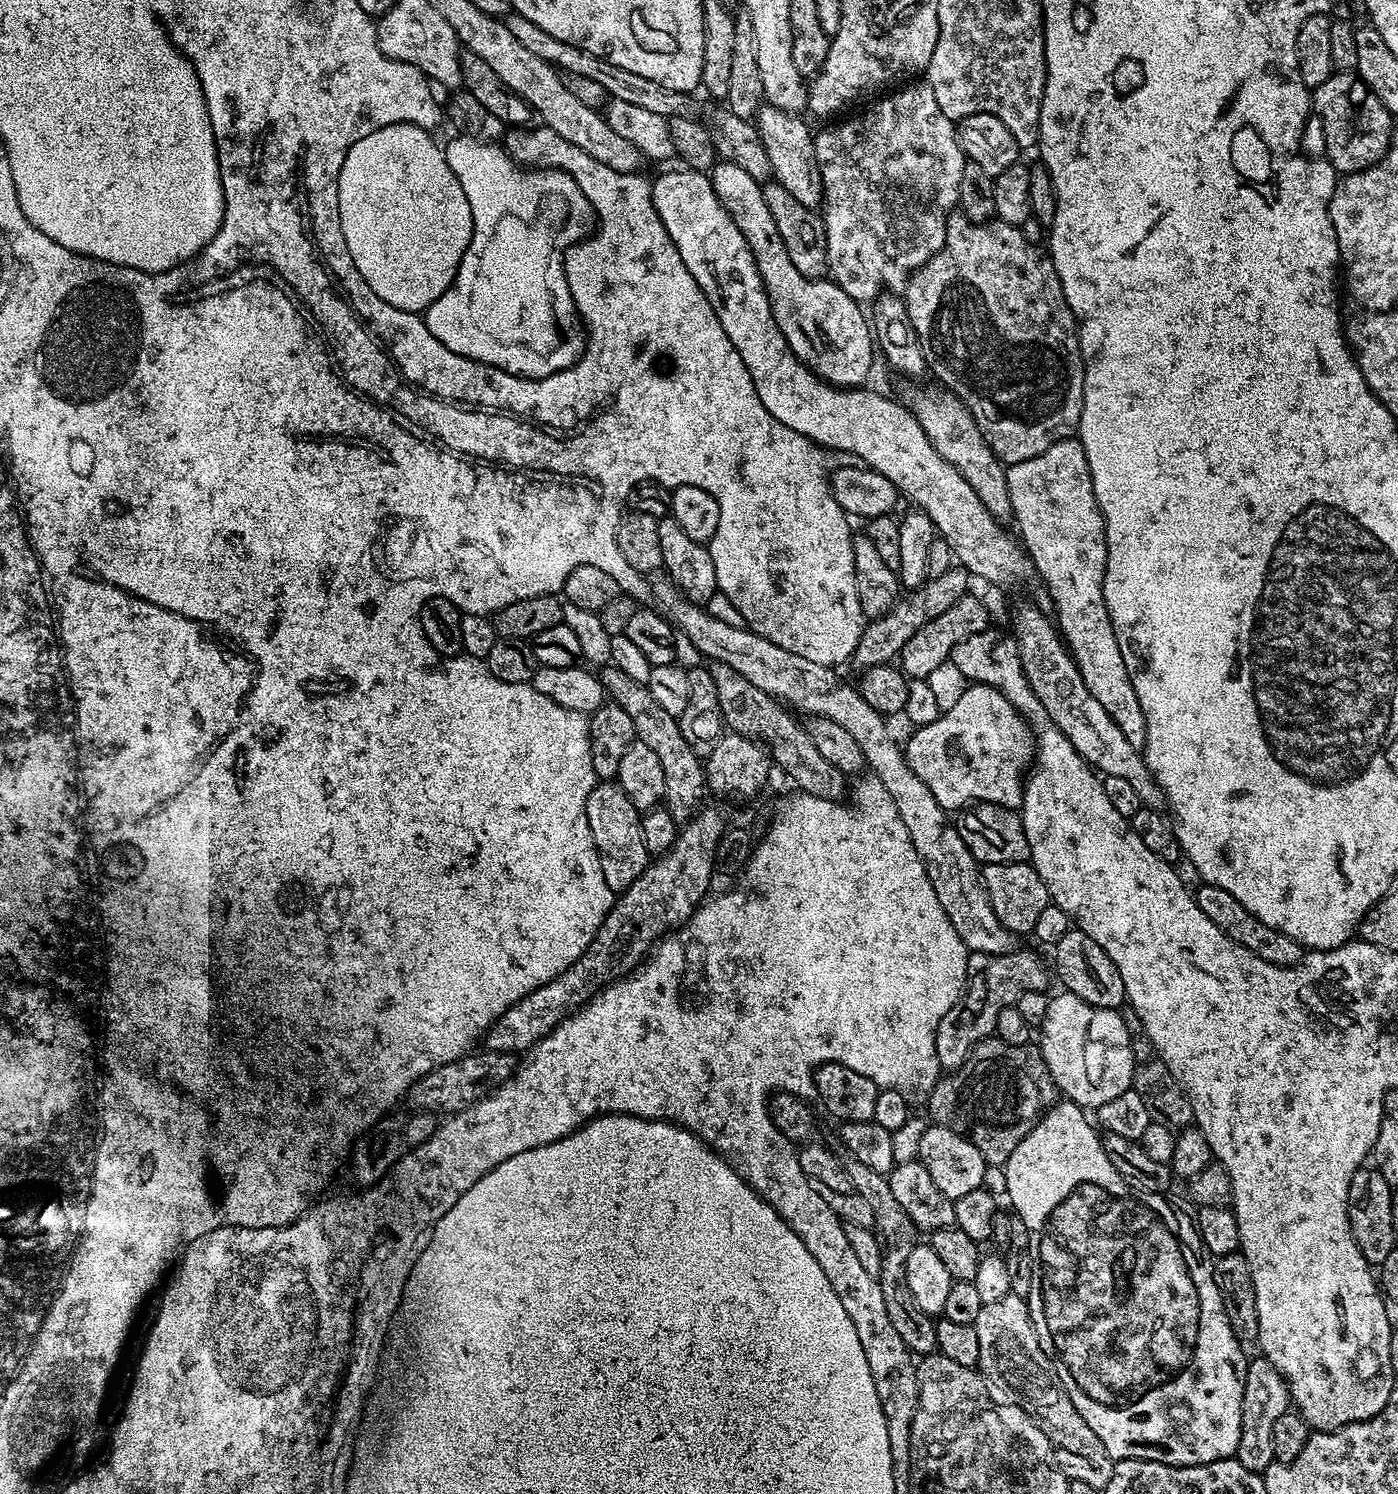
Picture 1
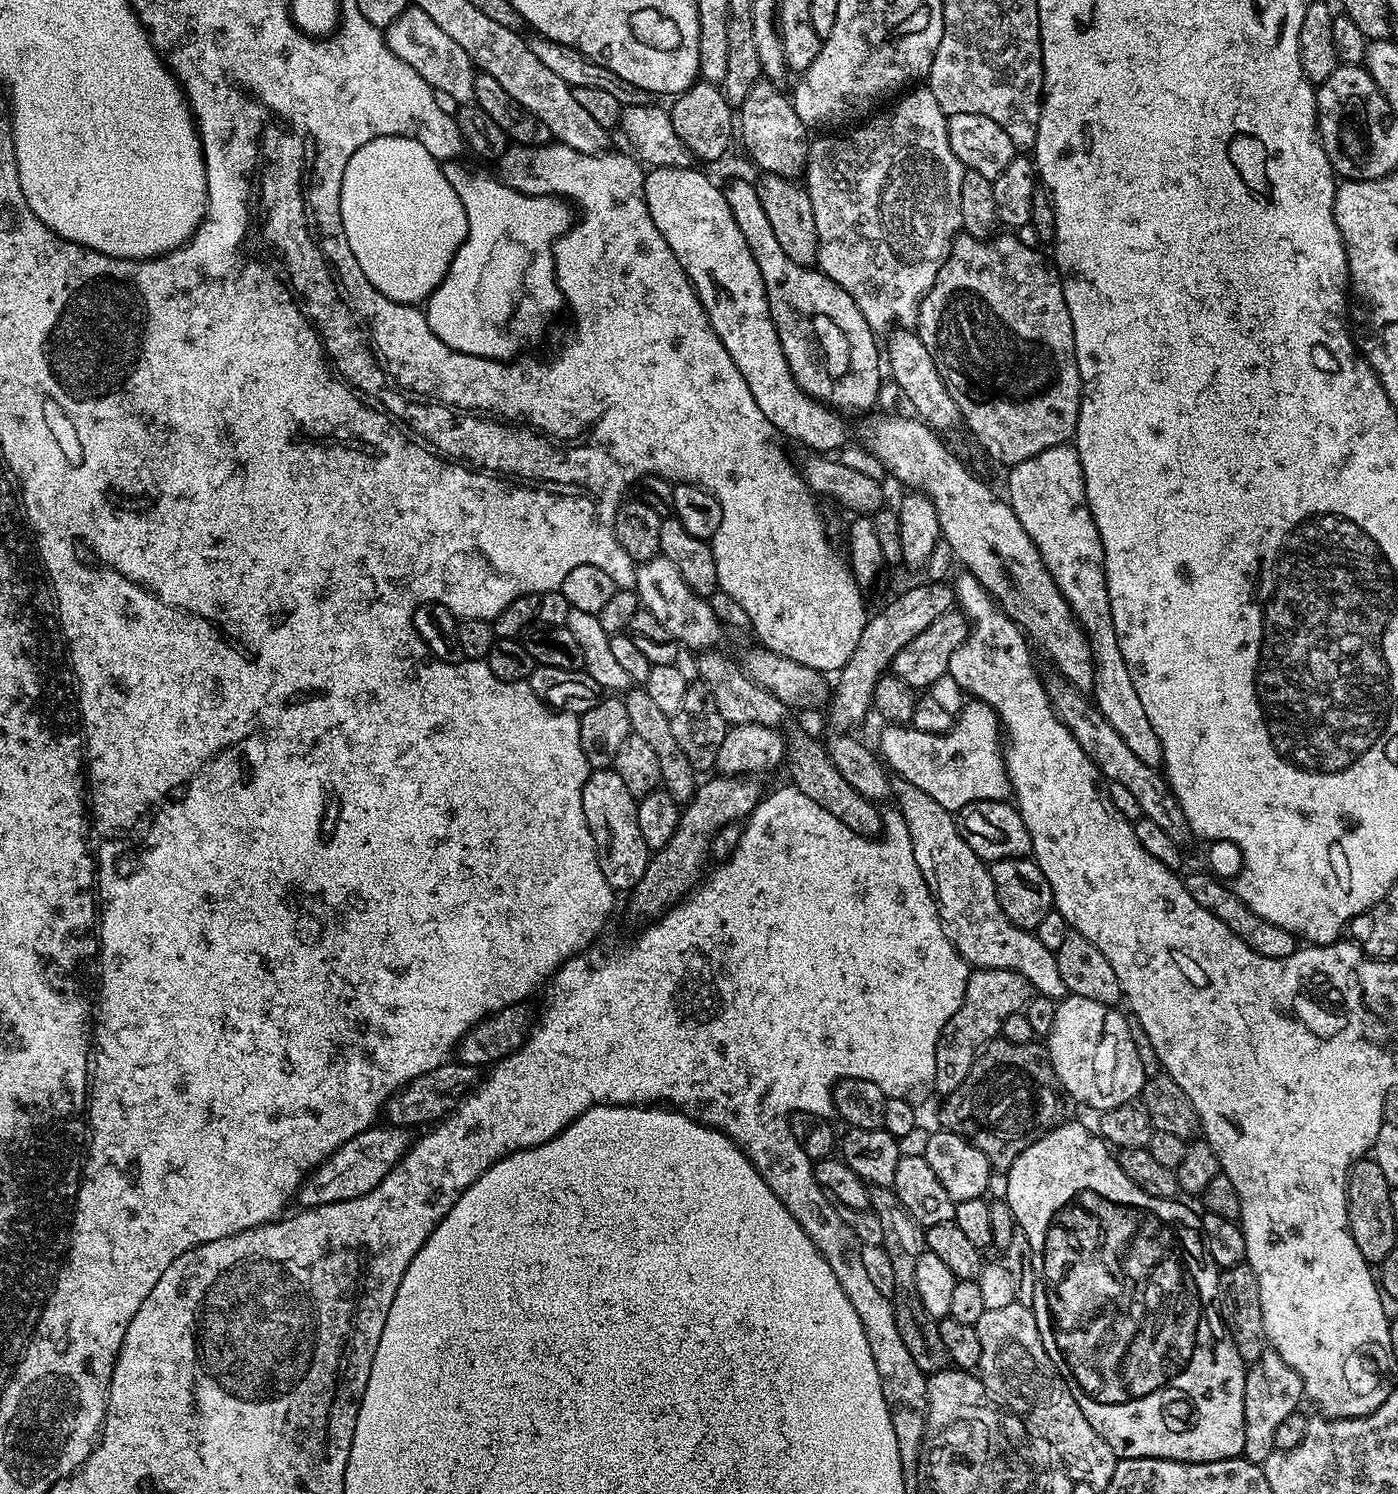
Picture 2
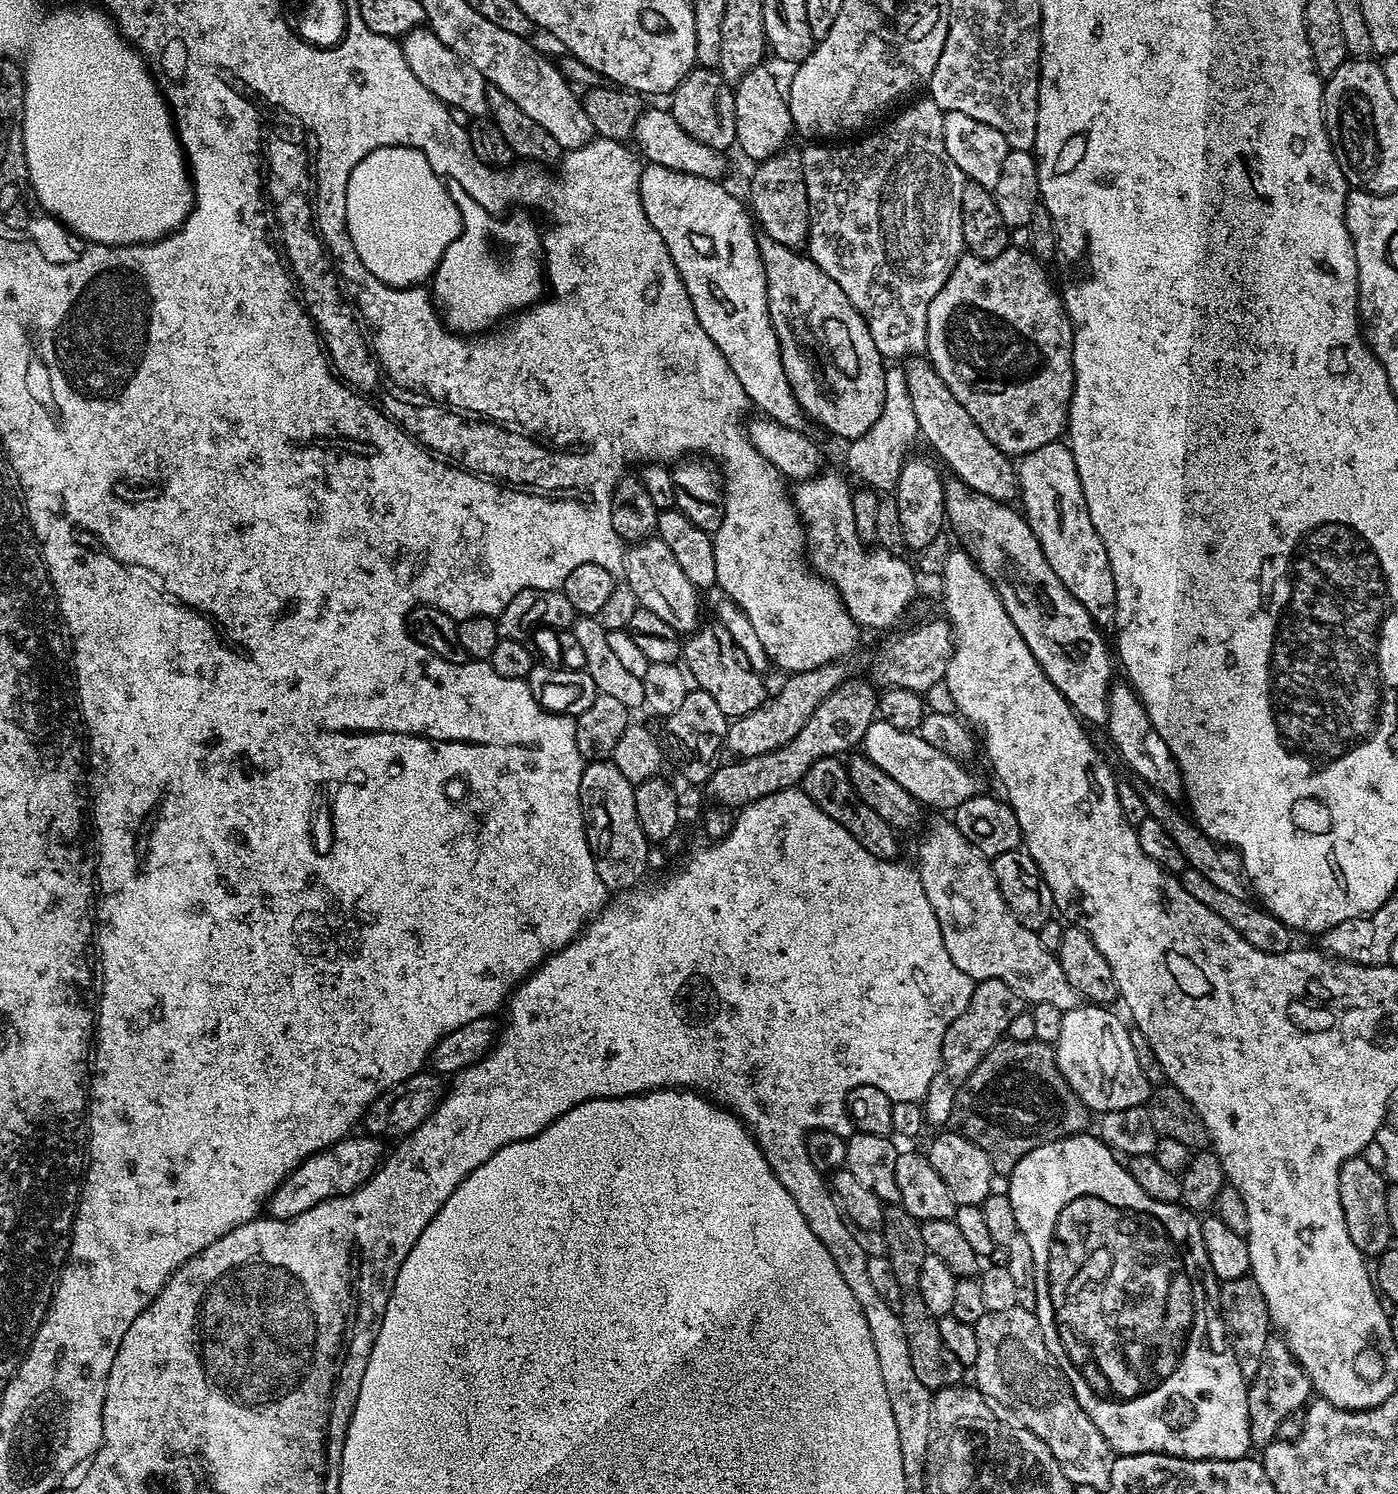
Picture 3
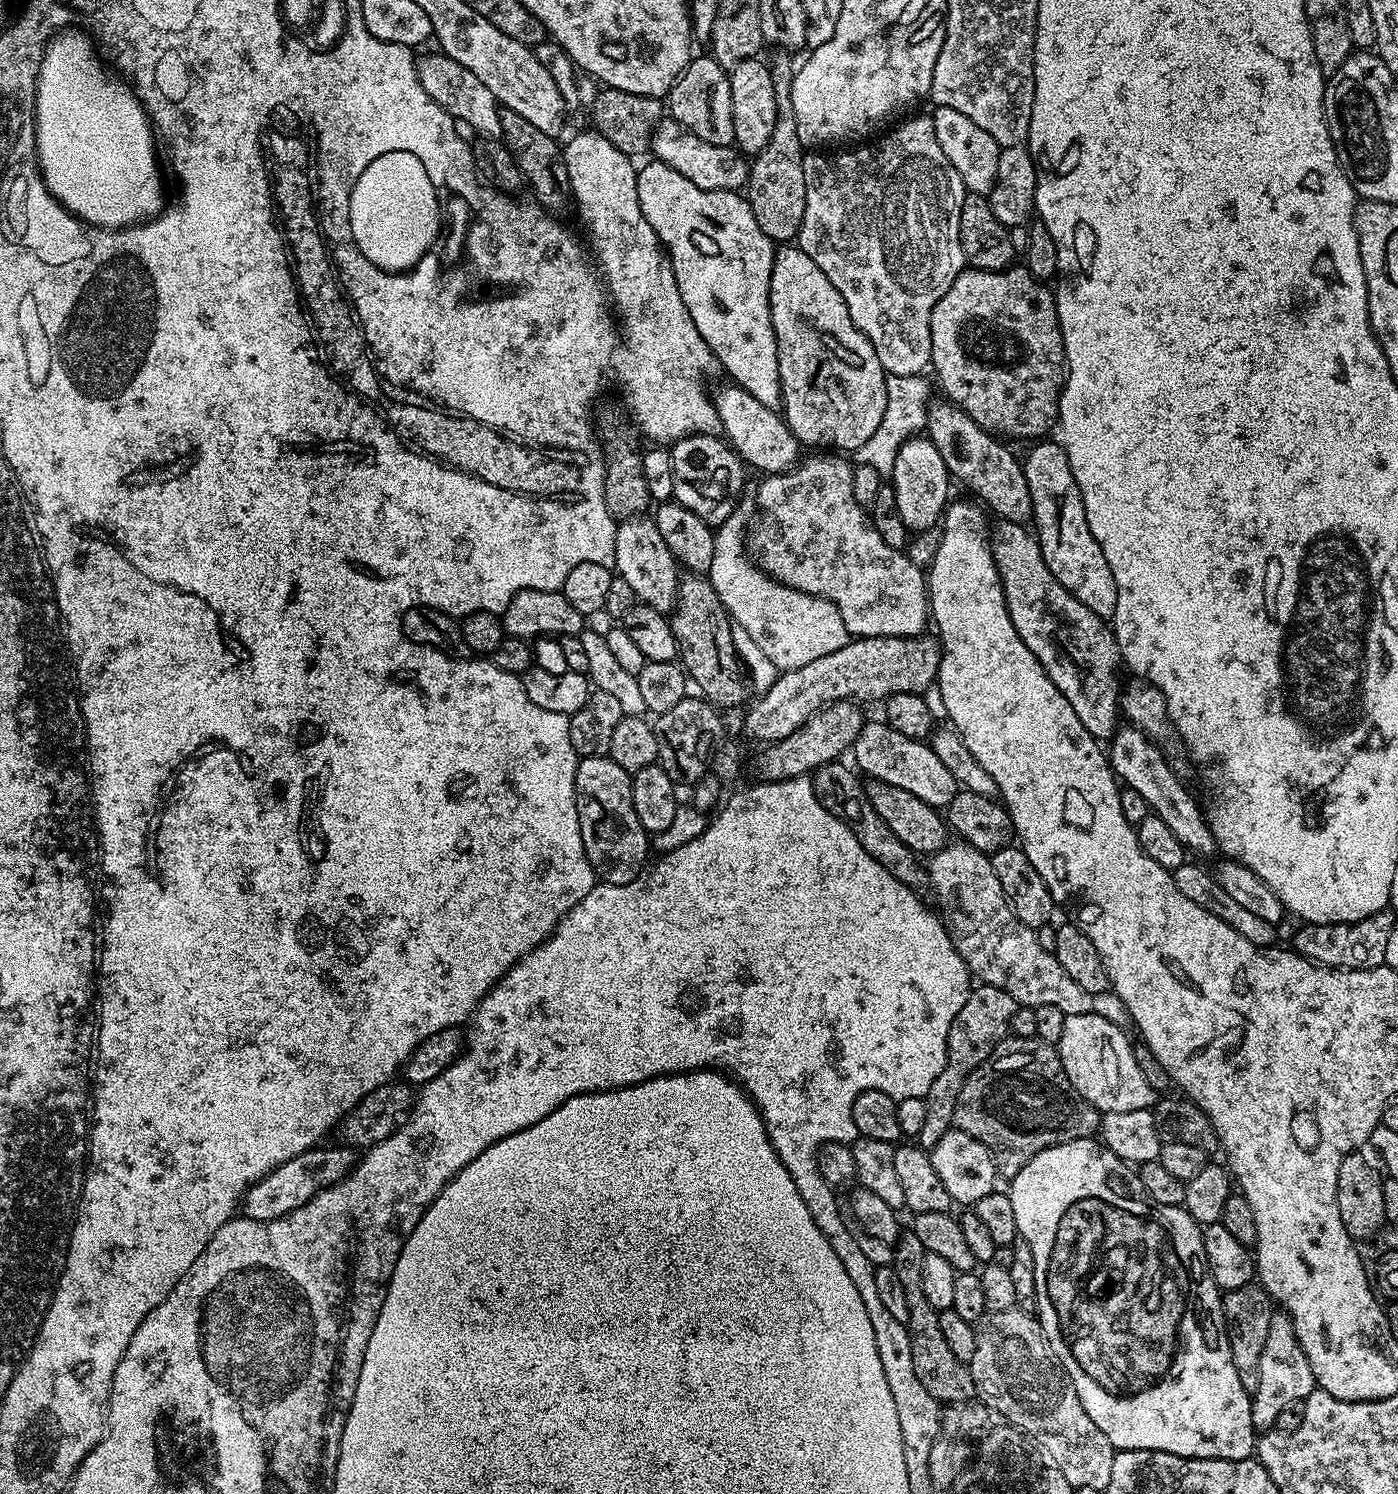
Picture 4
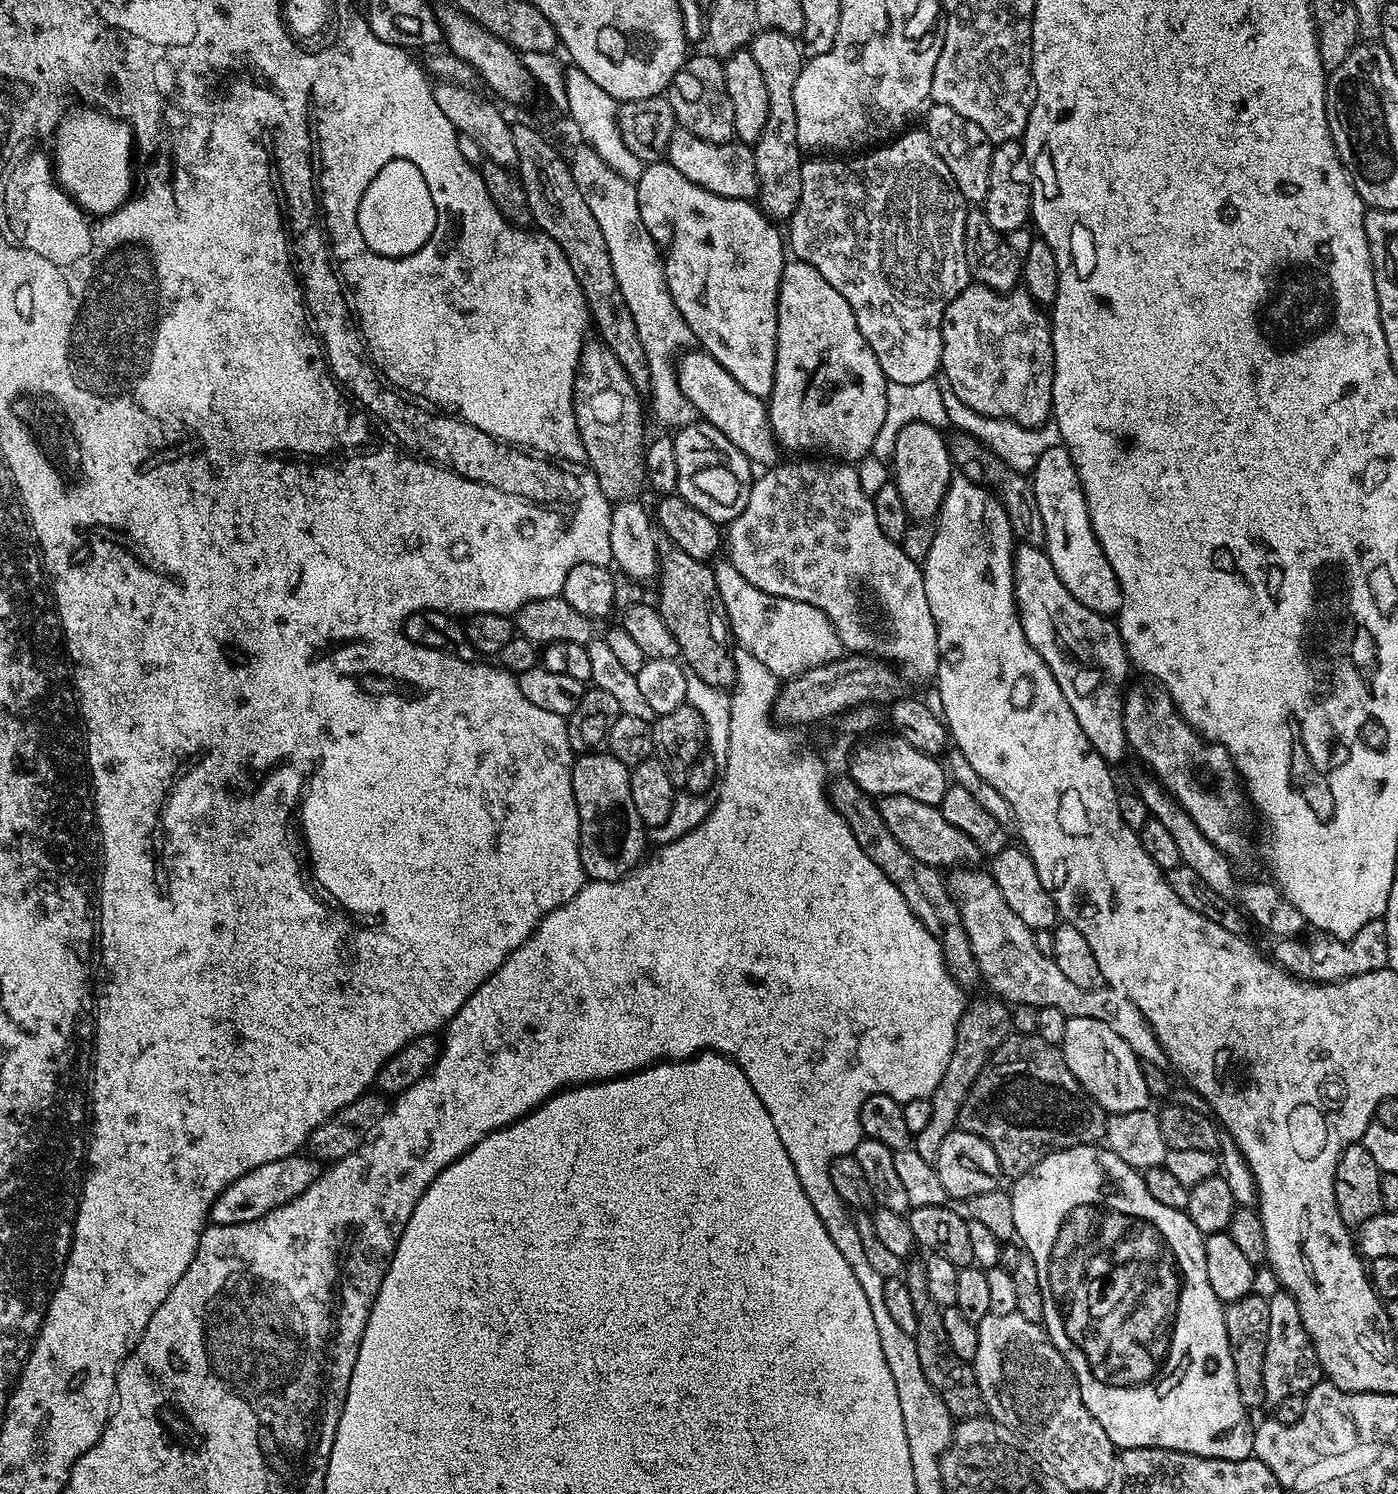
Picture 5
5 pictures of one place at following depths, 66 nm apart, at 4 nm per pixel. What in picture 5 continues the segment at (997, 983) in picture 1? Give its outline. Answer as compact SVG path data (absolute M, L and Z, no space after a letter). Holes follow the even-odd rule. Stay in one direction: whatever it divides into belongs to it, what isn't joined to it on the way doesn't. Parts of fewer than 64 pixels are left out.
M999 998L992 1000L976 1000L965 1007L962 1018L956 1027L956 1049L950 1058L950 1066L946 1066L946 1074L942 1074L942 1082L930 1097L932 1109L930 1122L921 1132L915 1133L914 1146L922 1158L935 1161L938 1150L946 1134L957 1131L960 1122L962 1102L966 1102L966 1094L970 1094L970 1086L974 1086L974 1078L987 1064L992 1053L1002 1041L1008 1039L1012 1032L1012 1014L1009 1005Z

